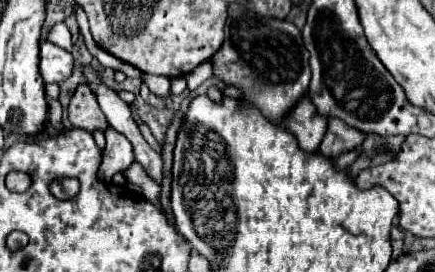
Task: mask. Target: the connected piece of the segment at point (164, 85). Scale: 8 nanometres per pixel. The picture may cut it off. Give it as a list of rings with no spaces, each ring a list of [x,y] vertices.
[[[142,74],[142,80],[148,84],[148,88],[158,94],[158,96],[166,96],[170,94],[170,80],[162,78],[162,76],[154,76],[154,74]]]

